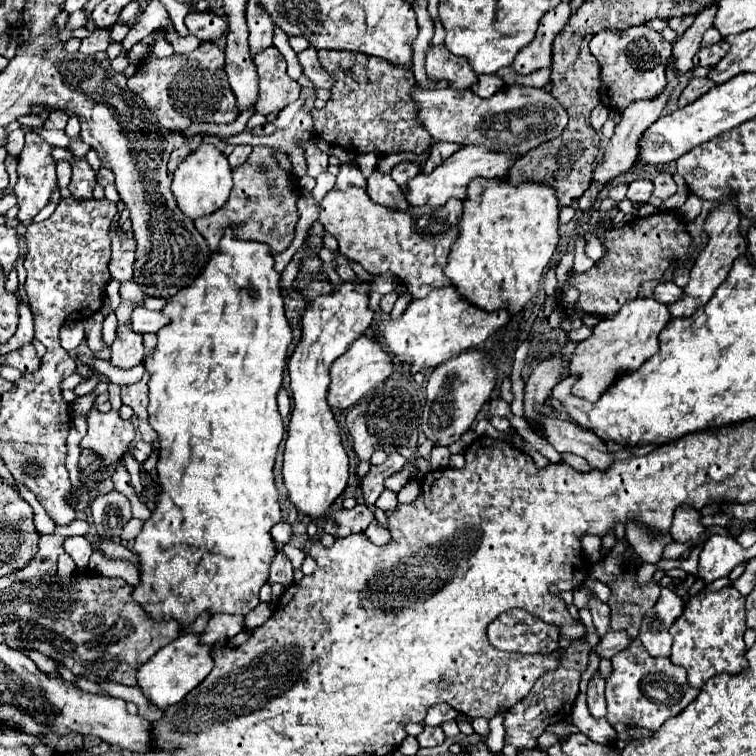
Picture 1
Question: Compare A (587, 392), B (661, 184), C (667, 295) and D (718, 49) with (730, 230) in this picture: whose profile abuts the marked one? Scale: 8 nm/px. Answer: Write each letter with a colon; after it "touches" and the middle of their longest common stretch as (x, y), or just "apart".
A: touches (668, 312)
B: apart
C: touches (677, 298)
D: apart

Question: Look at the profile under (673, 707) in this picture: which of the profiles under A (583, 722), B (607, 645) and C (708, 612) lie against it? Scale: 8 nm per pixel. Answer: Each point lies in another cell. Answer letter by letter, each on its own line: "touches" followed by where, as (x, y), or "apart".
A: touches (609, 721)
B: touches (620, 651)
C: touches (685, 671)

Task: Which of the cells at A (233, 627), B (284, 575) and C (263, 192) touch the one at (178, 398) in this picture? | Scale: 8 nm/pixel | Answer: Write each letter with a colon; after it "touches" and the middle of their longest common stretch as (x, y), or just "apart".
A: touches (228, 613)
B: touches (270, 566)
C: touches (241, 240)

